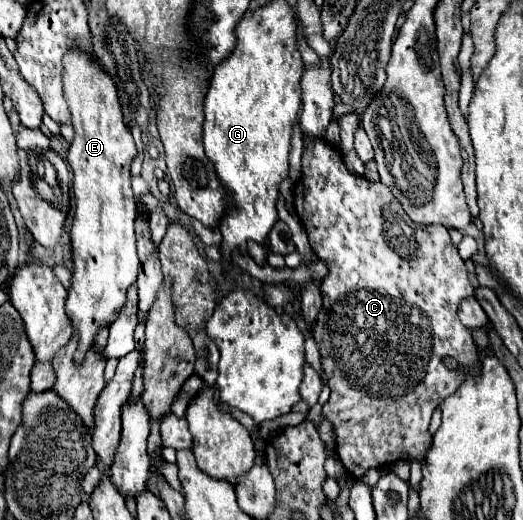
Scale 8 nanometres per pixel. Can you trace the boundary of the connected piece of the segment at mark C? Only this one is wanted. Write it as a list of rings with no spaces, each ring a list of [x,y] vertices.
[[[311,137],[305,139],[305,151],[303,151],[303,175],[295,187],[295,211],[307,231],[309,237],[309,245],[315,251],[315,255],[327,265],[327,275],[321,279],[321,297],[323,297],[323,307],[319,311],[315,329],[313,329],[313,337],[315,343],[319,347],[321,353],[321,363],[327,375],[327,383],[331,387],[331,397],[329,401],[323,405],[323,415],[327,417],[327,421],[333,425],[335,429],[335,443],[337,443],[337,455],[339,461],[343,463],[343,467],[347,469],[349,477],[353,479],[361,479],[369,469],[377,469],[389,463],[395,463],[399,459],[405,461],[425,461],[425,453],[431,447],[431,433],[429,433],[429,421],[433,411],[437,409],[437,405],[449,397],[451,393],[455,393],[455,389],[459,387],[459,383],[463,381],[465,375],[461,375],[459,371],[449,371],[445,367],[445,357],[453,357],[457,359],[457,363],[469,365],[471,373],[479,371],[479,359],[477,359],[477,347],[473,343],[471,331],[467,327],[463,327],[457,319],[457,307],[459,301],[465,297],[473,295],[473,287],[467,279],[467,269],[463,259],[459,257],[457,247],[451,243],[449,239],[449,231],[443,225],[421,225],[409,219],[409,215],[403,211],[403,207],[399,205],[399,201],[395,199],[395,195],[391,193],[391,189],[383,183],[371,183],[365,177],[357,177],[351,175],[341,159],[341,153],[337,147],[327,145],[325,139],[321,137]]]

